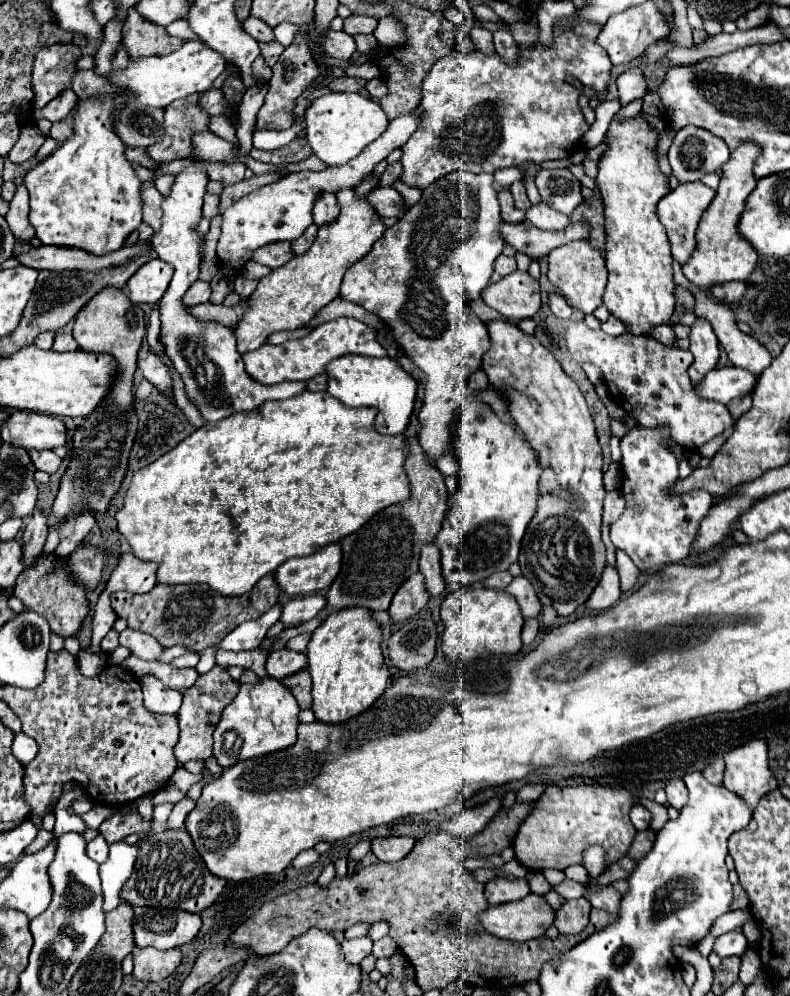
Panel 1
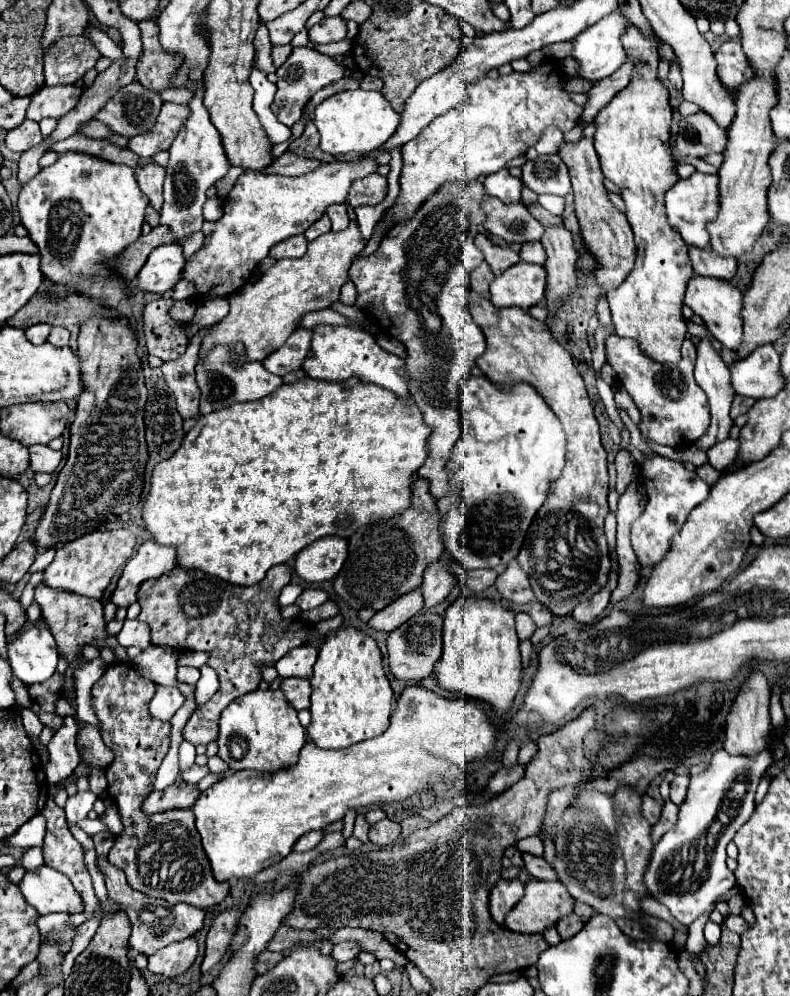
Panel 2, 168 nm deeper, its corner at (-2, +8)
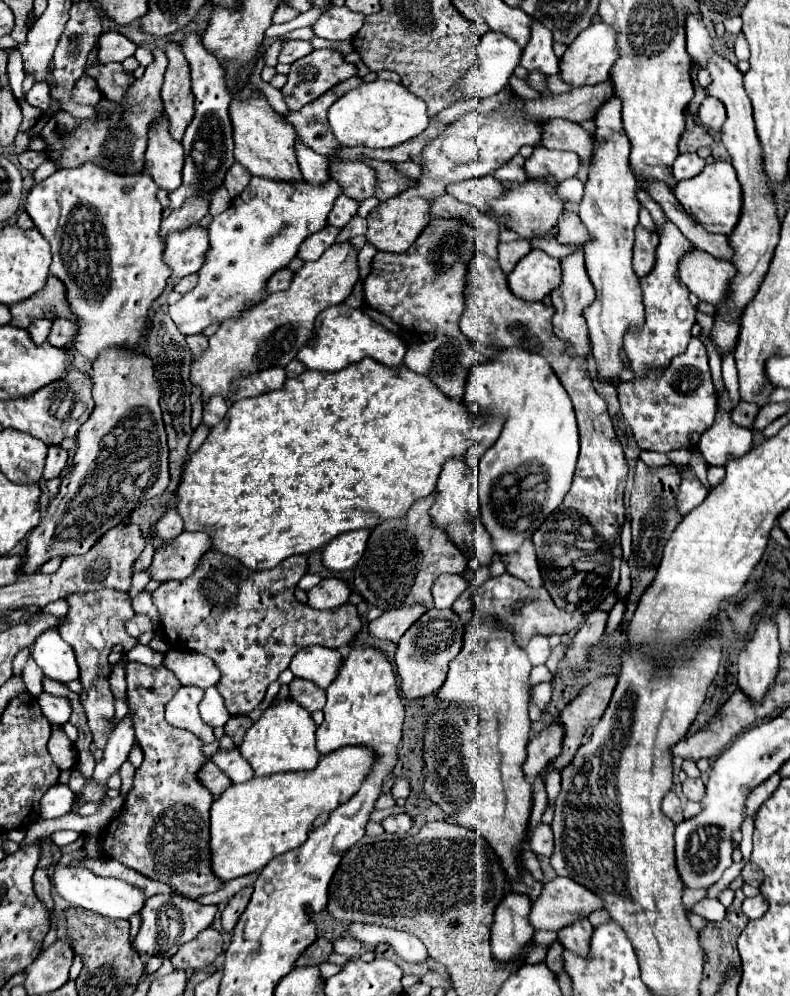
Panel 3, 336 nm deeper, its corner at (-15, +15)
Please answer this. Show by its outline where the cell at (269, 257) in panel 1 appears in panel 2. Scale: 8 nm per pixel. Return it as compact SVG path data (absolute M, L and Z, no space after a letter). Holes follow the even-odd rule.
M298 235L298 237L290 237L290 239L274 245L270 251L270 257L274 257L274 259L298 259L306 253L306 249L308 249L306 237Z

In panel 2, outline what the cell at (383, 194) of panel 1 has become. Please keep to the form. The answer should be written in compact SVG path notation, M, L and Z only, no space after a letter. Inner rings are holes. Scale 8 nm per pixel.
M372 173L372 175L366 175L362 179L356 179L348 191L348 197L346 197L346 203L356 209L360 205L376 205L376 203L382 203L384 197L388 193L388 183L386 183L386 177L378 175L378 173Z

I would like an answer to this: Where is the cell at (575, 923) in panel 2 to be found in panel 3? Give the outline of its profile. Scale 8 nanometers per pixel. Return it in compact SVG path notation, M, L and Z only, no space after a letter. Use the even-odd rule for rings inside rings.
M583 918L583 920L577 920L575 924L563 928L559 932L559 940L565 948L571 948L577 954L587 954L591 934L593 934L591 922L587 918Z

